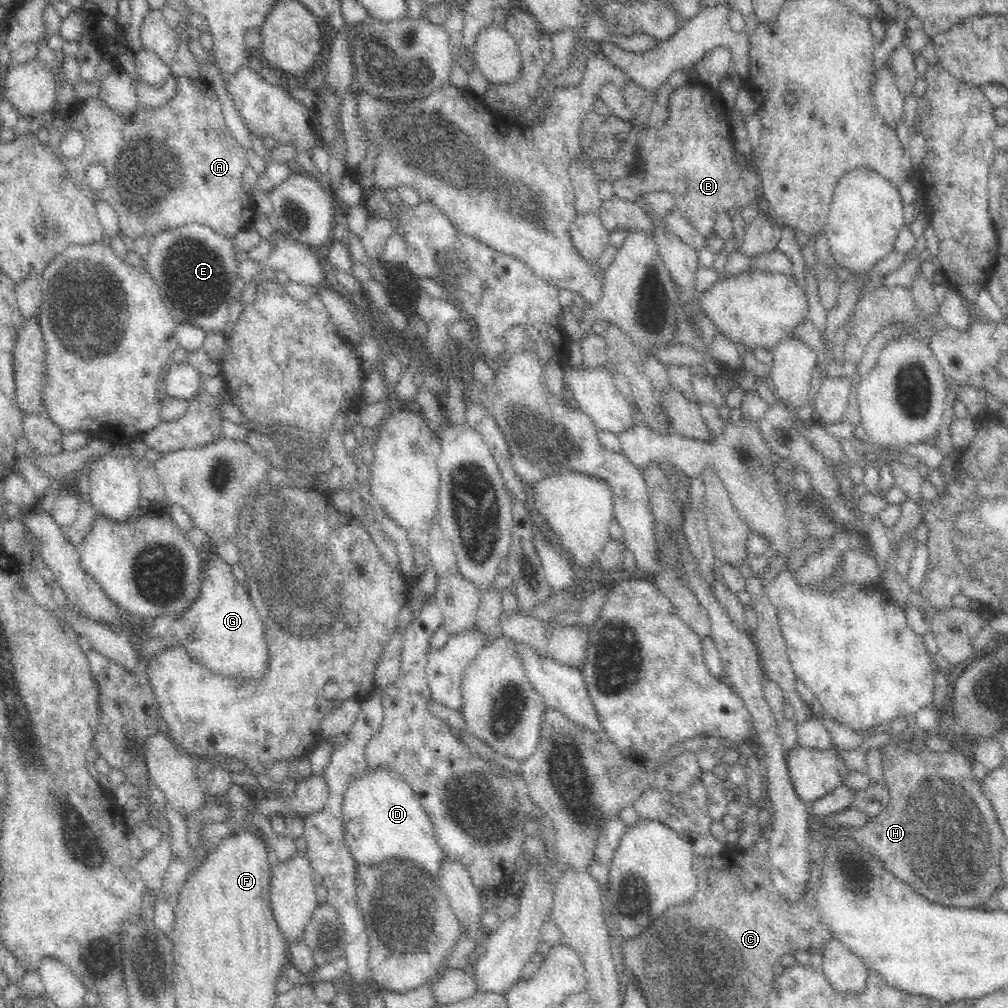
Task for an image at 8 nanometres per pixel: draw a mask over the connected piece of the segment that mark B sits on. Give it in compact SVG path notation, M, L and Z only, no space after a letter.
M687 85L675 86L673 91L670 92L670 96L668 96L668 126L666 126L666 128L662 128L662 130L657 130L656 128L646 126L646 128L642 128L639 131L637 135L636 146L633 149L633 151L635 152L635 154L633 155L633 158L635 158L633 170L635 167L636 170L633 171L632 174L630 174L628 177L625 177L622 180L614 181L612 183L612 191L614 192L614 197L618 198L619 200L624 200L625 202L641 203L641 199L644 198L646 194L652 194L652 192L666 192L667 194L670 194L672 196L675 210L680 211L682 215L688 218L693 227L706 237L709 237L710 234L714 233L714 222L716 220L716 217L718 217L720 213L728 211L732 216L732 208L734 207L742 208L747 205L761 205L760 200L758 200L759 194L757 194L757 188L758 185L760 185L760 180L759 175L757 174L757 168L755 167L755 164L753 163L750 166L750 169L745 174L744 178L741 177L741 174L737 171L737 168L735 168L735 162L733 162L735 150L733 149L733 144L731 142L731 130L729 128L728 116L726 115L726 112L723 110L723 108L720 106L719 101L719 98L714 92L704 94L702 93L701 89L699 90L698 86L691 86L690 88Z

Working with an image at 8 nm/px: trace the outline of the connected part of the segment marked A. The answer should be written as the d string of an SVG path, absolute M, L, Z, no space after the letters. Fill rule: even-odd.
M181 75L177 76L175 97L159 109L149 111L142 107L135 107L132 114L122 114L116 112L99 98L86 101L70 120L58 118L53 120L53 124L47 129L49 138L46 144L56 156L61 157L60 142L62 142L64 134L68 130L76 130L82 136L84 140L82 153L74 160L67 162L72 183L78 190L84 192L95 208L102 202L108 204L116 212L119 220L119 234L127 236L132 242L140 237L140 239L146 239L150 244L153 236L159 232L192 223L208 226L216 234L222 234L233 240L242 229L250 228L253 221L255 205L243 185L243 173L249 165L258 164L253 163L251 155L248 155L243 146L235 141L235 137L225 126L220 107L220 101L218 101L214 89L200 79ZM166 162L174 164L172 166L174 172L166 172ZM92 164L102 166L108 176L106 186L102 188L102 191L94 191L87 184L84 173L86 168L90 168Z

